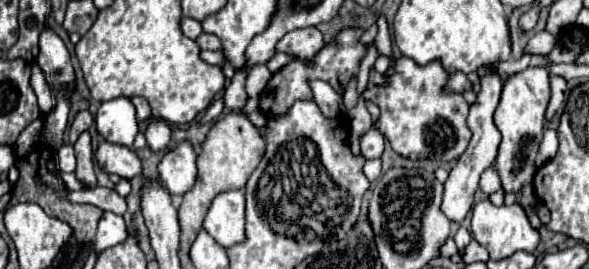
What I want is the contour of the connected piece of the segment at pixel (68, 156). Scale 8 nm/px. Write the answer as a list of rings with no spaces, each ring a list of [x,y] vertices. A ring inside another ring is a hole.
[[[70,143],[58,149],[58,169],[64,173],[72,173],[76,169],[76,157],[74,157],[74,149]]]

